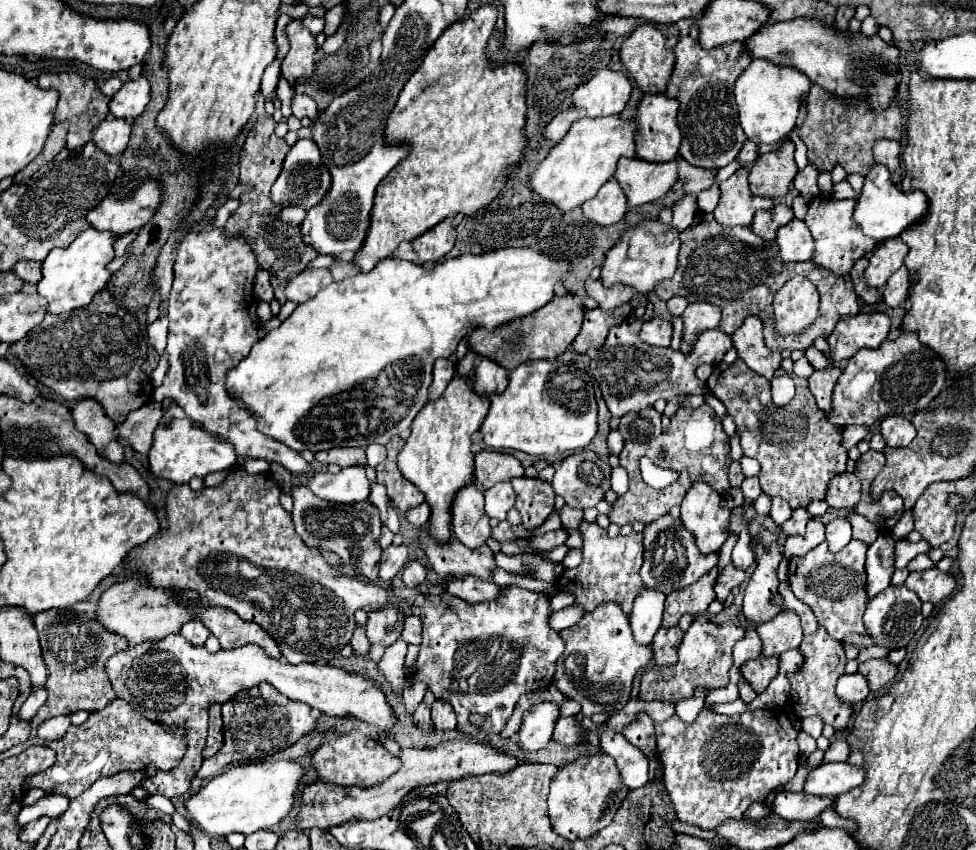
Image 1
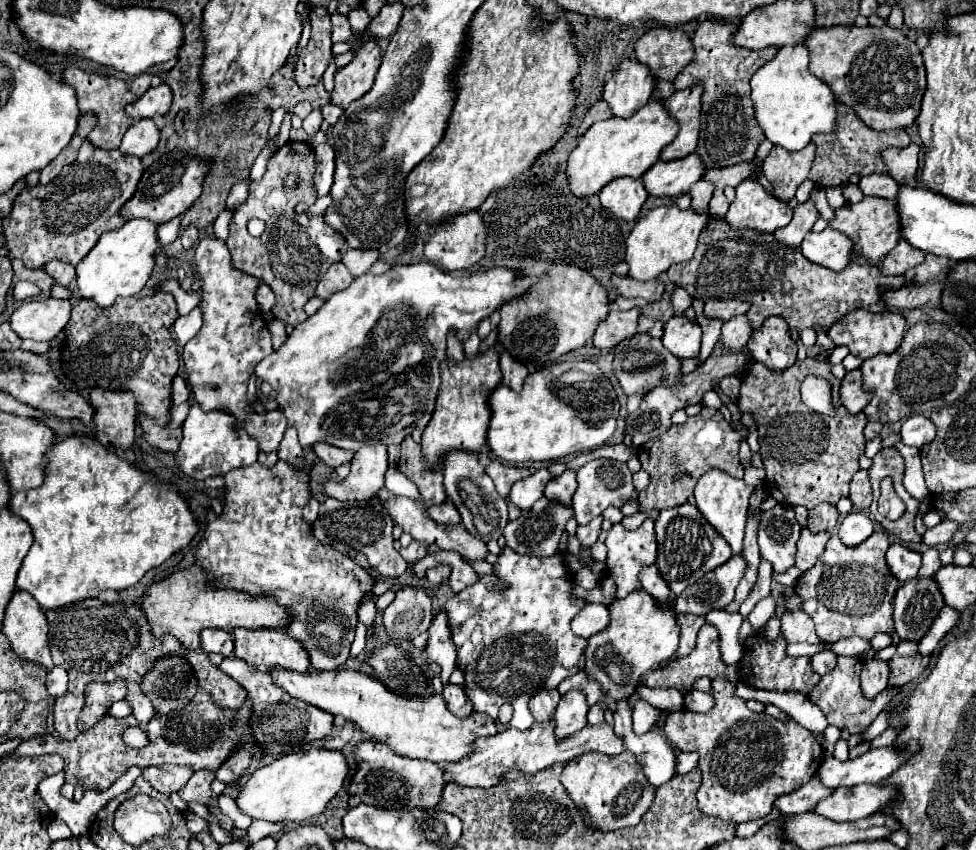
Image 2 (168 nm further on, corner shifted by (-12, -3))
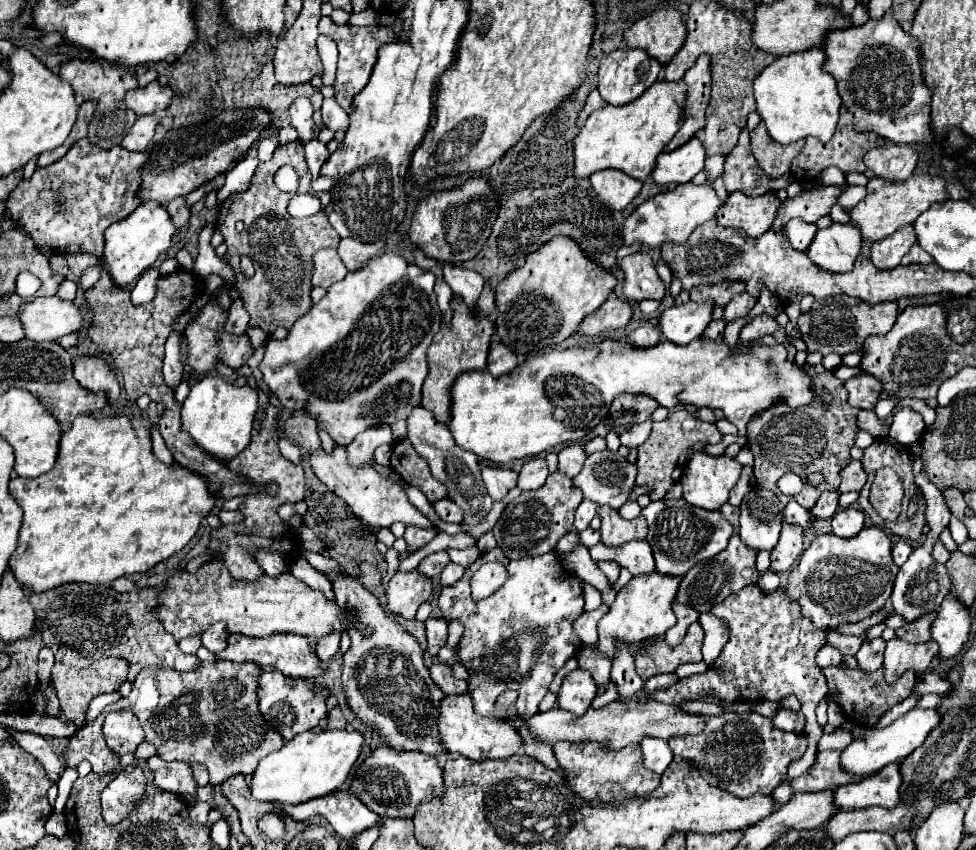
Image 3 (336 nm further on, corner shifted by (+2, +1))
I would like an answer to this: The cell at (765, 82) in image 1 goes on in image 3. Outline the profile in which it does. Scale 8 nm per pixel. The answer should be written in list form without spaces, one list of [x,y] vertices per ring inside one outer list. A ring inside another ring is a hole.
[[[808,48],[806,52],[778,56],[754,78],[756,112],[774,142],[786,146],[806,136],[814,136],[822,142],[832,138],[842,100],[836,90],[836,80],[822,70],[822,62],[822,48]]]

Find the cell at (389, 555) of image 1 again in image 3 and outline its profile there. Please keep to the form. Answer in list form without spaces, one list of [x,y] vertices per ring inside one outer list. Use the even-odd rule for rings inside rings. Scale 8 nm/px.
[[[408,526],[406,532],[404,532],[404,540],[406,540],[408,548],[412,548],[412,550],[424,548],[434,536],[436,536],[434,530],[422,530],[422,528],[416,528],[416,526]]]

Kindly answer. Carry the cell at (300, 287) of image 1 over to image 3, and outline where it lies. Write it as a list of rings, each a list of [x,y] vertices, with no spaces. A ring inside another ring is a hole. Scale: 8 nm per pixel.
[[[324,248],[318,250],[312,256],[314,262],[314,276],[312,276],[312,286],[320,286],[320,288],[330,288],[334,282],[342,280],[348,270],[342,264],[340,256],[336,254],[336,250],[332,248]]]

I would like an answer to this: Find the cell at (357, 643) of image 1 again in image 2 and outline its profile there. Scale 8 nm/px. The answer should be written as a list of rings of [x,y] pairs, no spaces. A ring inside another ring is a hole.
[[[364,596],[362,602],[358,604],[358,620],[364,622],[368,628],[372,628],[374,626],[374,618],[376,618],[374,596]]]

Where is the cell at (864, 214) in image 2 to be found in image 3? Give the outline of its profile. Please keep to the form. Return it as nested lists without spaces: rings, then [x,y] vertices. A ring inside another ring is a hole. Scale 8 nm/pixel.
[[[910,176],[906,182],[888,182],[882,178],[872,178],[866,184],[866,198],[858,202],[852,210],[846,210],[850,216],[850,224],[858,226],[862,232],[862,238],[870,242],[878,242],[882,238],[888,238],[898,228],[912,224],[924,210],[928,210],[934,202],[946,200],[948,194],[944,190],[944,178],[940,176]]]

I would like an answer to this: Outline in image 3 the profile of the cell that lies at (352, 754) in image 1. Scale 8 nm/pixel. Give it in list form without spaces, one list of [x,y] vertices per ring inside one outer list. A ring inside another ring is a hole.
[[[380,746],[356,768],[350,792],[382,818],[408,818],[418,804],[442,794],[442,770],[438,760],[430,754],[398,752],[390,746]]]

